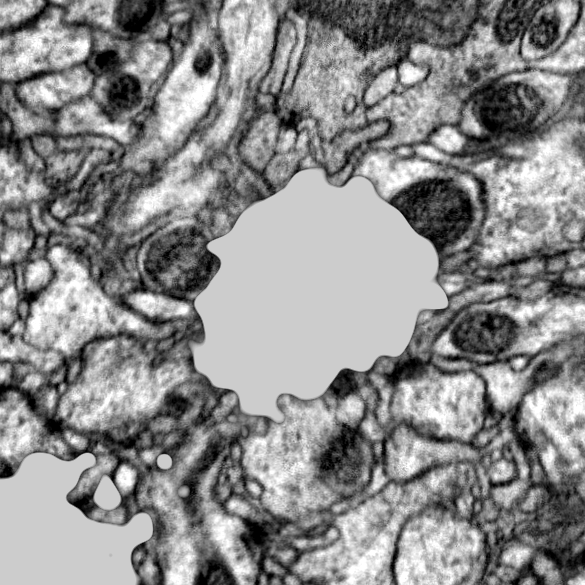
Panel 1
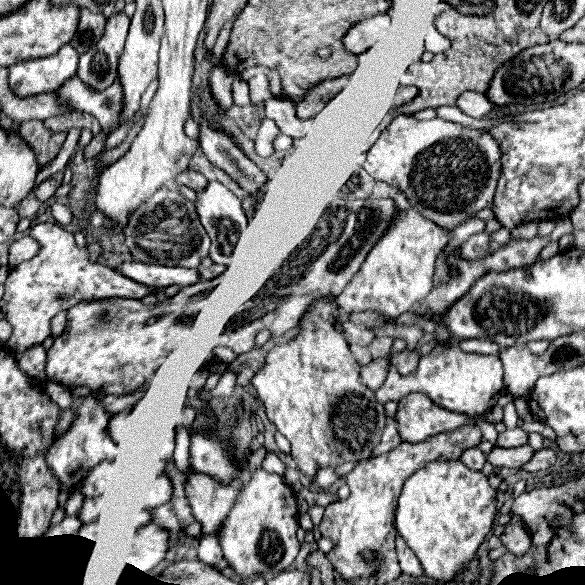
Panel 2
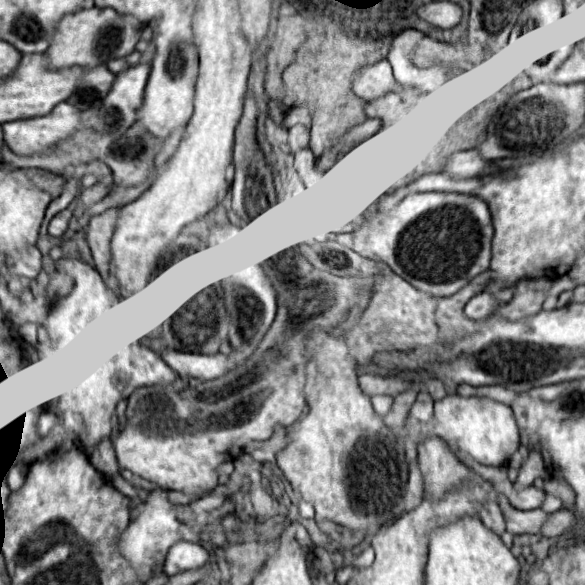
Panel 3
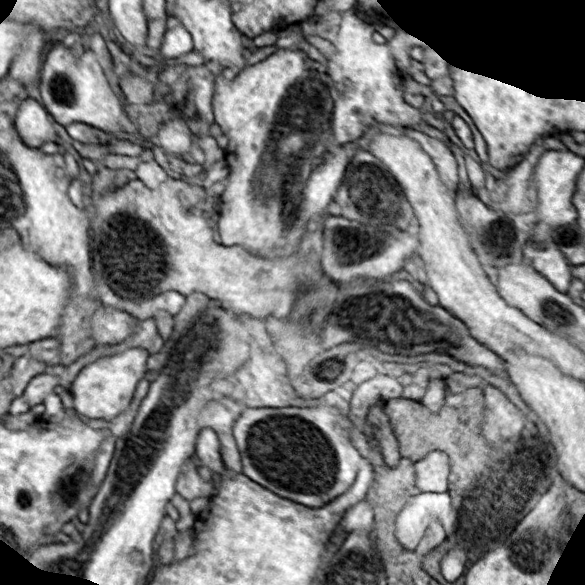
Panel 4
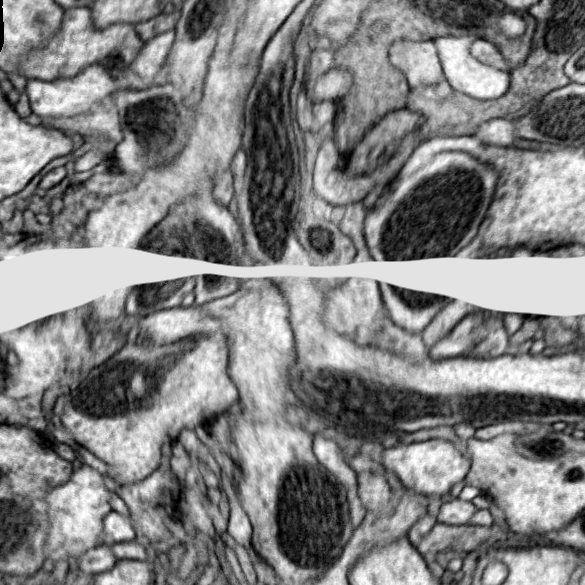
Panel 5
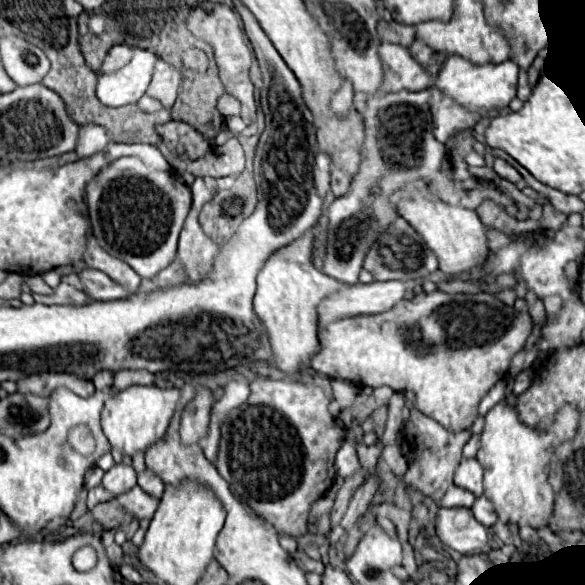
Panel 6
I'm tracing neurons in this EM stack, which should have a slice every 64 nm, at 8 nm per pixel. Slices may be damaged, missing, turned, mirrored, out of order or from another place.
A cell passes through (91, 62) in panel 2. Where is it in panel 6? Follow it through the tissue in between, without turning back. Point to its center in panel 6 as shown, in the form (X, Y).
(399, 73)

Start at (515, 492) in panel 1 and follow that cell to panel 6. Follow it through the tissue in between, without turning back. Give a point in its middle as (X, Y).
(136, 501)

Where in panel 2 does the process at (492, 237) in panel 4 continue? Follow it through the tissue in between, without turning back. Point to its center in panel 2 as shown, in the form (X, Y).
(107, 108)

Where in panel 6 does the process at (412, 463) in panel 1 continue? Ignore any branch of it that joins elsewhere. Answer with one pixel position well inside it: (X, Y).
(192, 427)

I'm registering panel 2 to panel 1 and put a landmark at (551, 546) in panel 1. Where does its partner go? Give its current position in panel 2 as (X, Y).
(564, 497)

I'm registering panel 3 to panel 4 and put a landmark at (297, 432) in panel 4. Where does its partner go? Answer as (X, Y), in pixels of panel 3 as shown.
(413, 253)

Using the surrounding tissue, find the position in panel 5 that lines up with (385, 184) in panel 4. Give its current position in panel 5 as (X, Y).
(155, 242)

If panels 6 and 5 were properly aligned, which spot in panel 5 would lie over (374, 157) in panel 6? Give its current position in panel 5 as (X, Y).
(188, 153)

